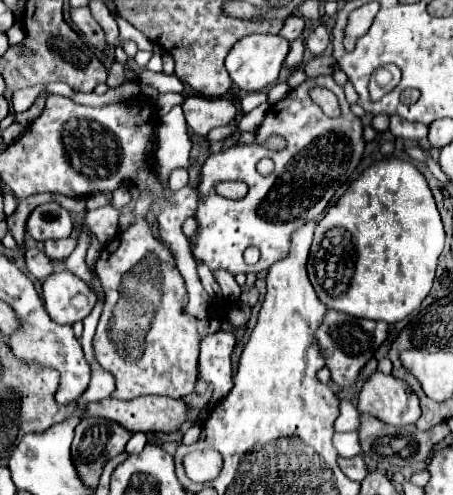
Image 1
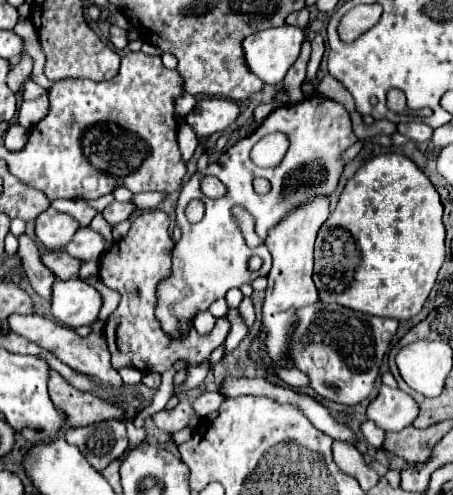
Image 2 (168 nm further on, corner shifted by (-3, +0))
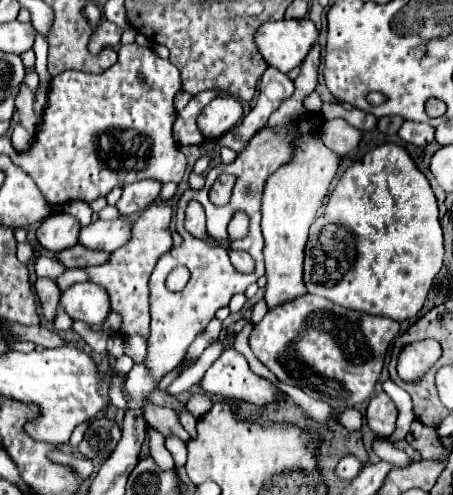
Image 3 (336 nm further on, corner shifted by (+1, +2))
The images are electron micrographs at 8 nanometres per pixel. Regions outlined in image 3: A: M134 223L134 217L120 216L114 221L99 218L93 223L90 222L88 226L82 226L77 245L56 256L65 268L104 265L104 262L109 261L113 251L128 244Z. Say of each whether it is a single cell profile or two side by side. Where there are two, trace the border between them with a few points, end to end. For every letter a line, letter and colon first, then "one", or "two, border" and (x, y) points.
A: two, border (78, 242), (84, 247), (111, 253)

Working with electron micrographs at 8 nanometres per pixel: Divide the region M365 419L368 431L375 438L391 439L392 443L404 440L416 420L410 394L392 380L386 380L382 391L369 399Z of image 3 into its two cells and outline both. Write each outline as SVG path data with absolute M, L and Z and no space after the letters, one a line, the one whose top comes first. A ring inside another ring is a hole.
M386 380L383 383L382 391L386 392L390 400L394 402L398 411L397 426L391 436L392 443L404 440L410 431L411 423L416 420L413 412L413 401L404 389L395 385L392 380Z
M378 391L369 399L367 428L378 439L390 440L397 426L398 411L386 392Z

